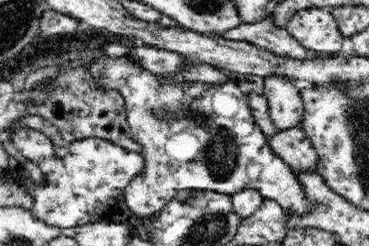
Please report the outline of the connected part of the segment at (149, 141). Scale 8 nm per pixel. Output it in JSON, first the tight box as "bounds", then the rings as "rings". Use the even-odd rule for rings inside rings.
{"bounds":[89,56,308,219],"rings":[[[98,56],[89,63],[89,72],[97,87],[103,91],[115,89],[124,98],[124,107],[129,129],[133,139],[141,144],[144,170],[132,178],[124,189],[125,206],[129,213],[147,219],[156,215],[182,190],[214,191],[230,195],[254,189],[260,196],[276,201],[282,210],[301,214],[308,208],[305,192],[300,187],[296,175],[284,160],[272,149],[265,133],[256,123],[248,105],[248,95],[237,84],[223,83],[222,86],[205,87],[205,85],[169,85],[161,77],[142,68],[132,56],[111,59]]]}

